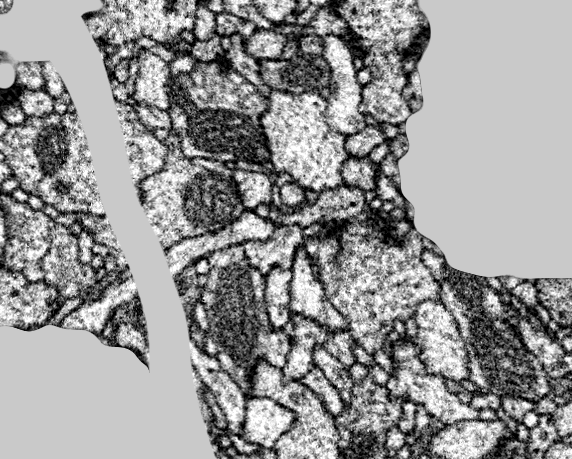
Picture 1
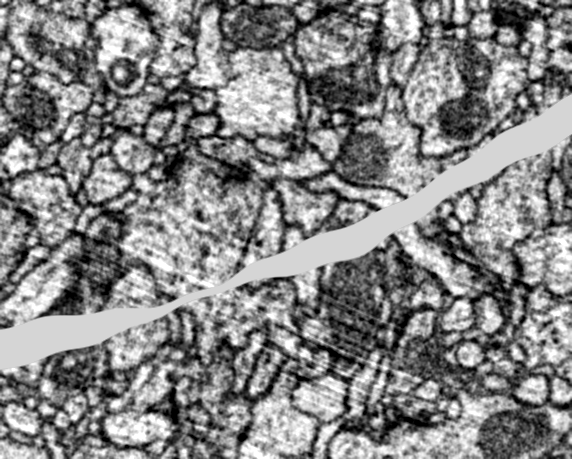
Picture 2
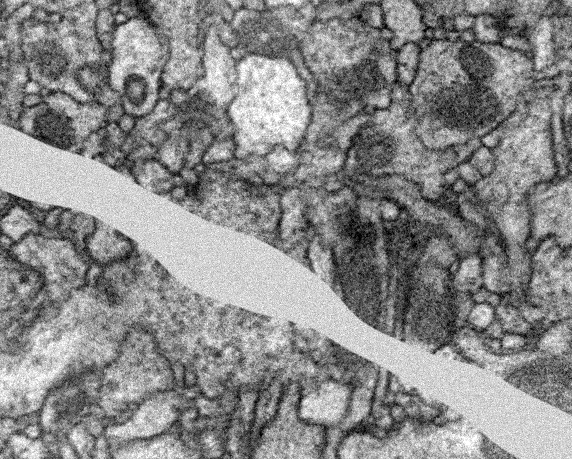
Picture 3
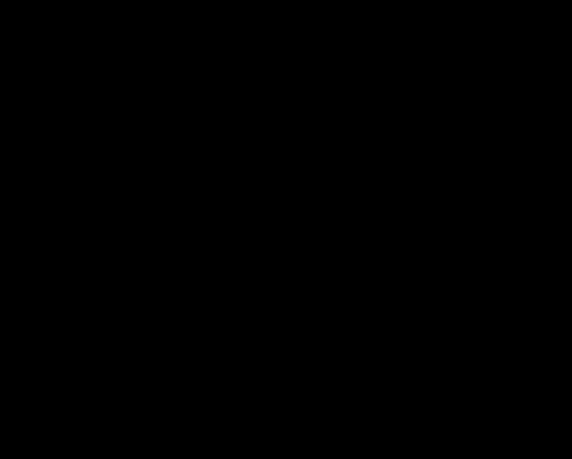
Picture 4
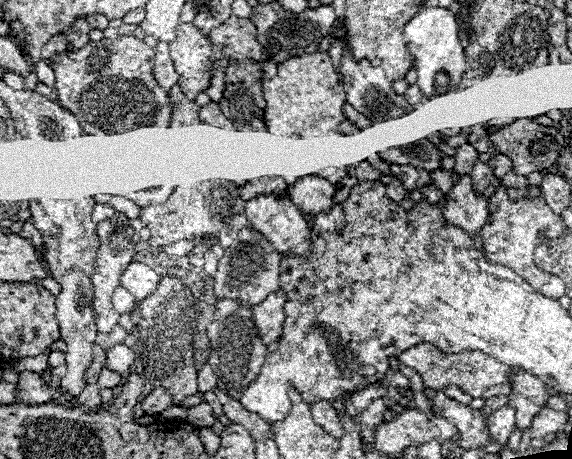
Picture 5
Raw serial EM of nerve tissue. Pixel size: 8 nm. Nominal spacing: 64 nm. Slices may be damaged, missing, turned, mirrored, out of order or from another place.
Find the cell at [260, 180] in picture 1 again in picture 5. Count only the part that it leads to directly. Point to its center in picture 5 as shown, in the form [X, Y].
[211, 115]

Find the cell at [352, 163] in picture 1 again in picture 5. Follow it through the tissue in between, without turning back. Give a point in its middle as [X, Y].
[361, 170]

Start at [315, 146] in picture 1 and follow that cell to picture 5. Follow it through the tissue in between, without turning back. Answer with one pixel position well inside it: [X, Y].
[304, 104]

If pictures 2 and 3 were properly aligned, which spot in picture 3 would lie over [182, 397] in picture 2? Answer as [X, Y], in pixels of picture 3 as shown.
[189, 426]

